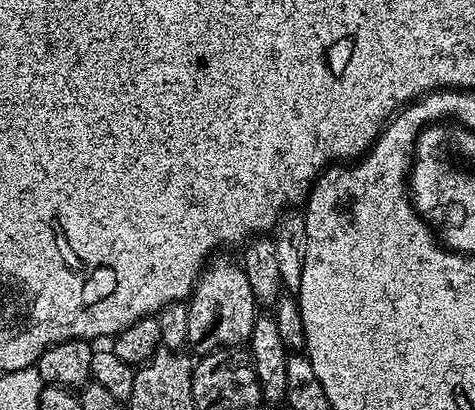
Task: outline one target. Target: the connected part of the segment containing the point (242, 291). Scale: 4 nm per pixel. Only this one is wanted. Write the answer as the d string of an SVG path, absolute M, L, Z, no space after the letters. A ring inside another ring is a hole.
M217 255L200 273L200 279L197 280L187 301L190 322L187 347L193 348L191 351L196 354L215 352L218 348L247 345L252 339L254 322L258 315L254 290L243 267L239 263L231 264L226 257L219 256Z

